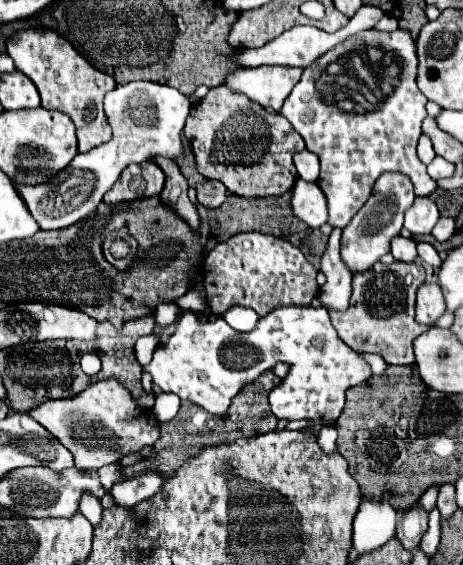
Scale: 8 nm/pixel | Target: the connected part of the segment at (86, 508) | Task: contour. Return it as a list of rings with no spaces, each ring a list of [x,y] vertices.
[[[85,494],[81,498],[81,506],[79,506],[79,512],[91,522],[91,526],[97,526],[99,520],[101,520],[101,514],[103,514],[103,508],[101,508],[101,502],[91,496],[91,494]]]

